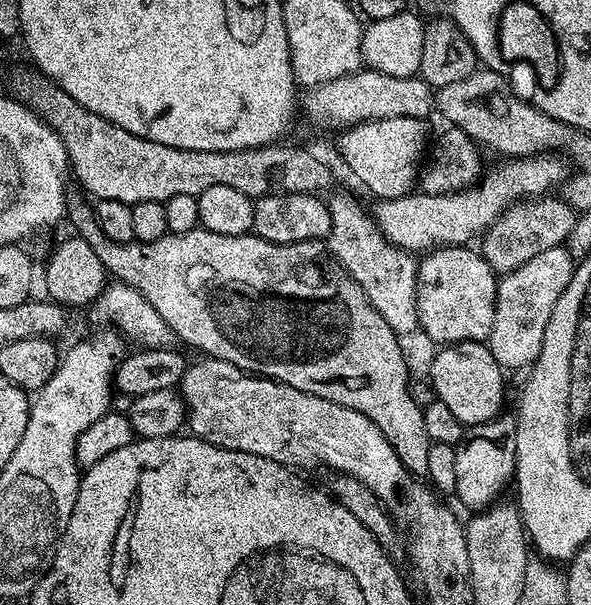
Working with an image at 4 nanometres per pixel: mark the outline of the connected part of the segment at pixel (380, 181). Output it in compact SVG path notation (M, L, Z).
M400 117L365 121L362 125L348 126L340 134L342 159L349 164L350 171L374 193L374 198L406 197L414 192L419 181L419 162L427 149L425 129L421 125L424 124L418 118Z

